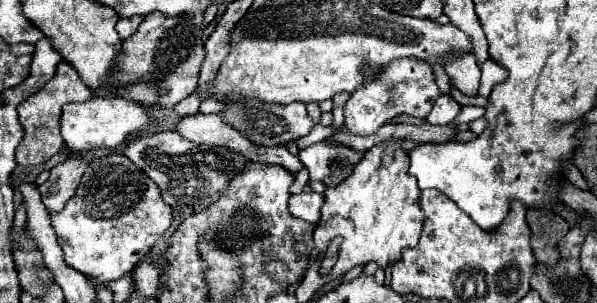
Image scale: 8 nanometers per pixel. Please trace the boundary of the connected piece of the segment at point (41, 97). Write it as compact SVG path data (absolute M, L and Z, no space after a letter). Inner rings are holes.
M66 62L58 64L58 70L56 70L54 78L44 88L40 88L40 92L28 96L16 108L20 124L24 128L24 138L22 138L20 146L16 148L16 164L34 166L34 164L42 164L42 162L50 160L54 154L58 154L62 150L62 146L64 146L64 140L60 136L62 106L68 104L68 102L86 102L90 98L92 98L92 92L80 80L76 70L70 64L66 64Z

